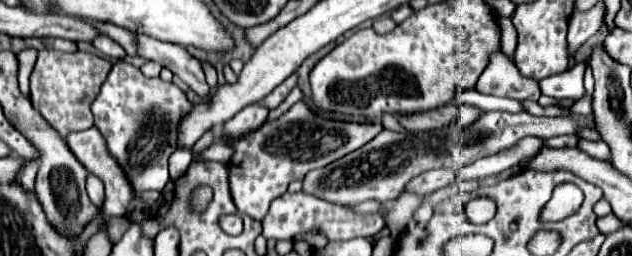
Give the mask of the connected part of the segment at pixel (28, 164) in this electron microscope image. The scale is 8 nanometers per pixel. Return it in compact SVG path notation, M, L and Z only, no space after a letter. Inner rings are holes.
M25 159L25 165L23 169L19 171L19 179L21 179L21 185L27 189L27 191L33 191L33 179L37 175L37 163L35 159Z

